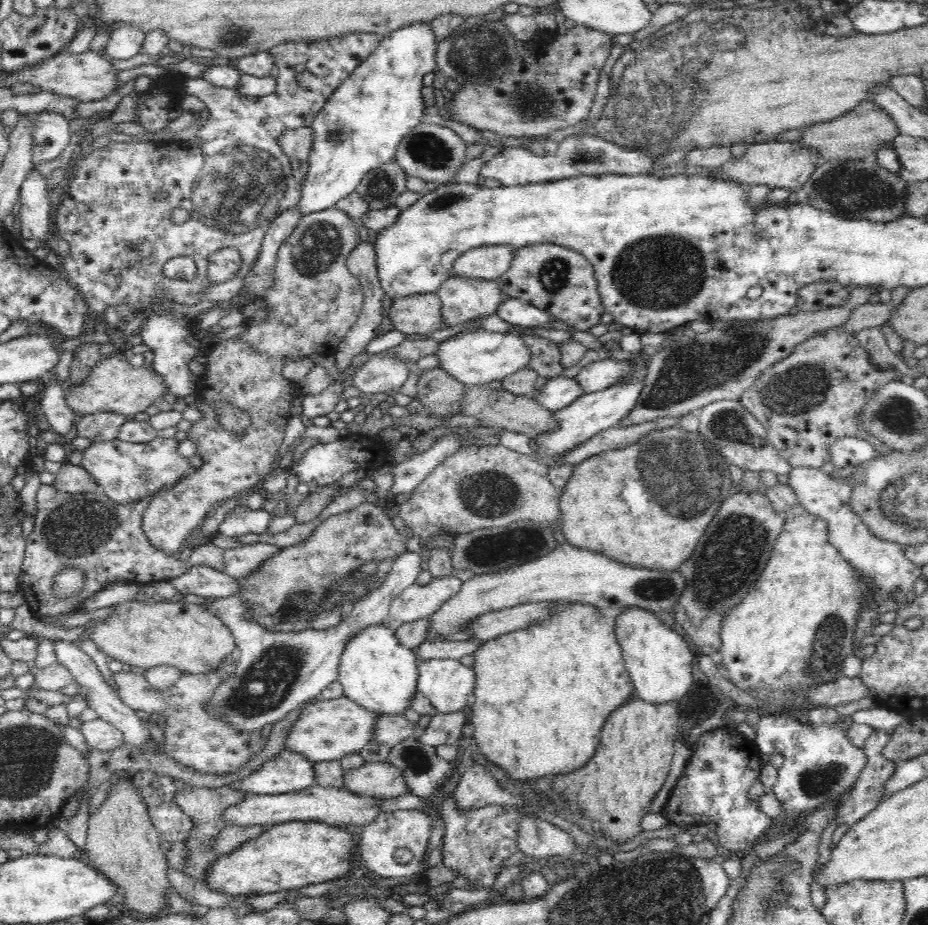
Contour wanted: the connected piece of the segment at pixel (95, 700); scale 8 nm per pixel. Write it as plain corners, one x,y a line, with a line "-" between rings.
58,639
56,641
57,663
62,664
74,675
75,682
79,683
83,688
83,693
88,695
88,707
96,711
102,720
120,729
120,732
123,732
123,741
128,746
137,746
139,749
144,748
146,742
150,742
151,736
144,721
138,717
138,713
124,704
121,697
117,694
117,690
106,683
95,662
88,654
82,652
77,641
65,639

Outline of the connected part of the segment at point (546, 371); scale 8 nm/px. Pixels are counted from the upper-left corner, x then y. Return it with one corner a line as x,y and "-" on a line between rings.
521,333
520,335
531,352
530,362
527,367
547,379
560,376
560,372
565,368
560,362
559,344
550,341
548,338

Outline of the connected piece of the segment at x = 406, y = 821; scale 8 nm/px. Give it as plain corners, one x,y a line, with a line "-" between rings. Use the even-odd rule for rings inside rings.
418,809
400,810
394,812
381,812
370,824
362,827
360,837
356,840
359,843
360,849
360,860
363,862
364,867
368,868
369,871
376,872
384,878
394,877
413,877
416,882
425,879
424,875
427,869
431,868
426,862
422,862
426,846
428,846
428,839
432,830
432,821
429,817
428,811
419,811
-
398,848
408,848
412,852
412,860
408,864
399,864
394,859
394,852

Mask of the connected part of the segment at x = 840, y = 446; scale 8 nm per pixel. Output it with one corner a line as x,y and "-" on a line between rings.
844,437
830,444
830,461
835,467
857,466
878,456
871,441

